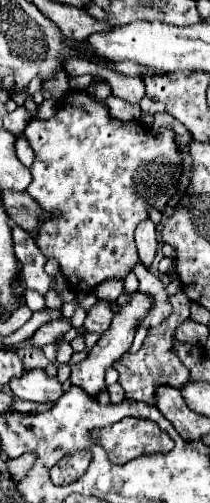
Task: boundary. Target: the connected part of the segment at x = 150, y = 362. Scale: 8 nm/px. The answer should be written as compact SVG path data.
M170 297L170 305L172 305L172 315L162 321L158 327L150 327L148 335L144 339L144 345L138 353L124 353L116 363L116 371L120 373L118 383L122 385L122 389L126 391L128 399L136 399L136 401L146 401L154 405L154 389L158 389L158 385L170 385L180 389L188 379L190 373L186 371L186 367L182 365L182 361L172 353L172 339L174 339L174 331L176 327L190 317L190 305L188 305L188 297Z

